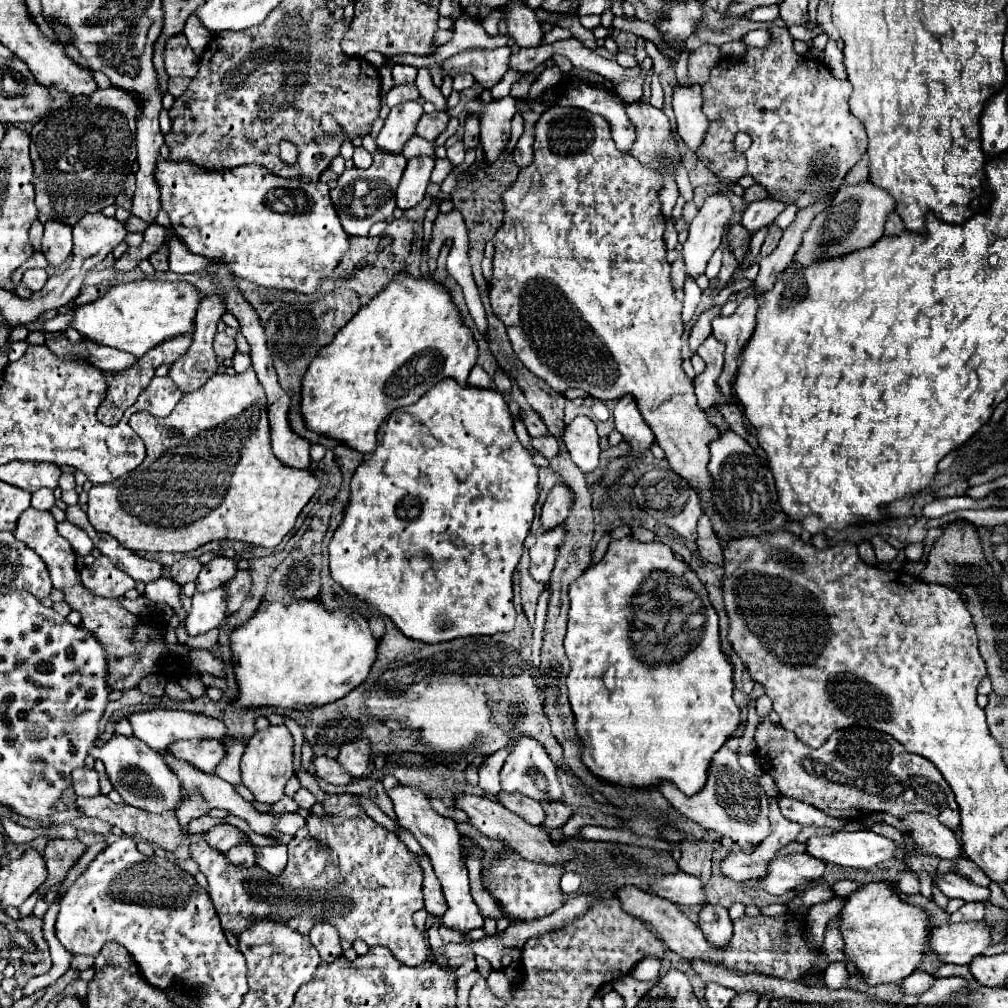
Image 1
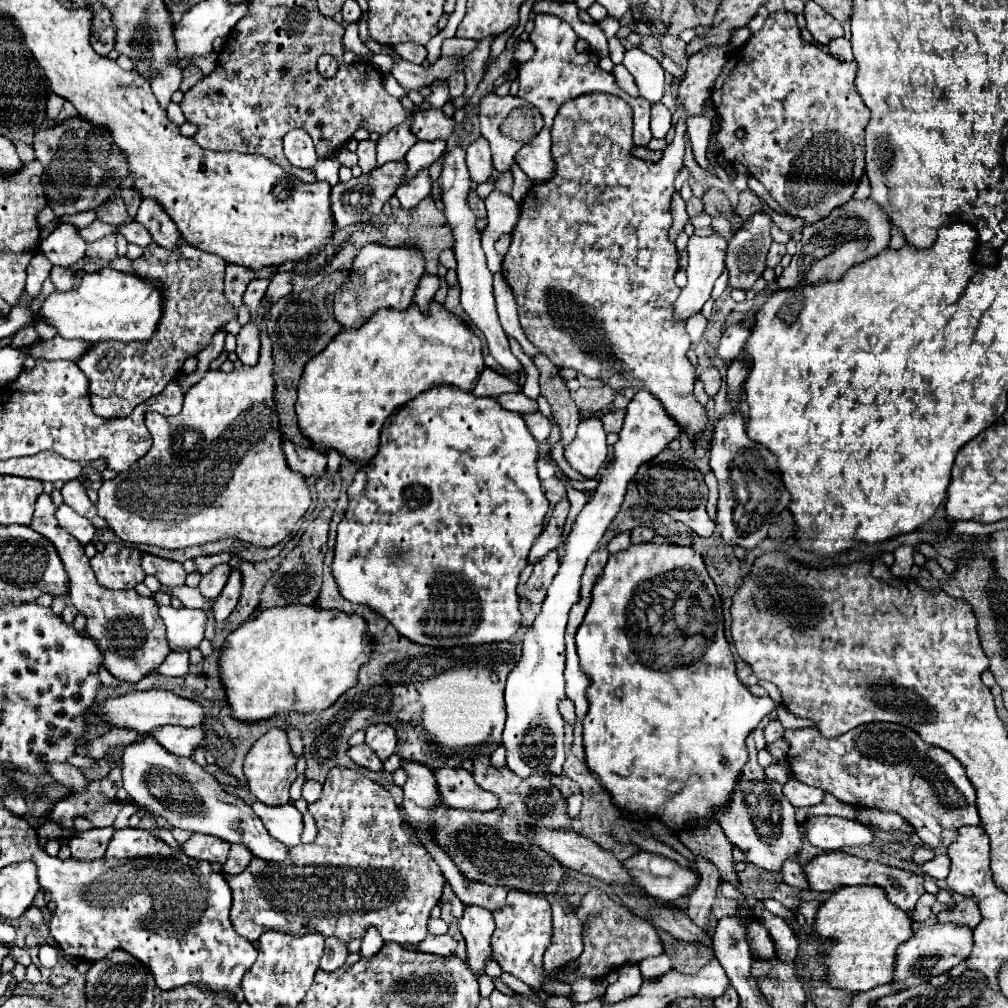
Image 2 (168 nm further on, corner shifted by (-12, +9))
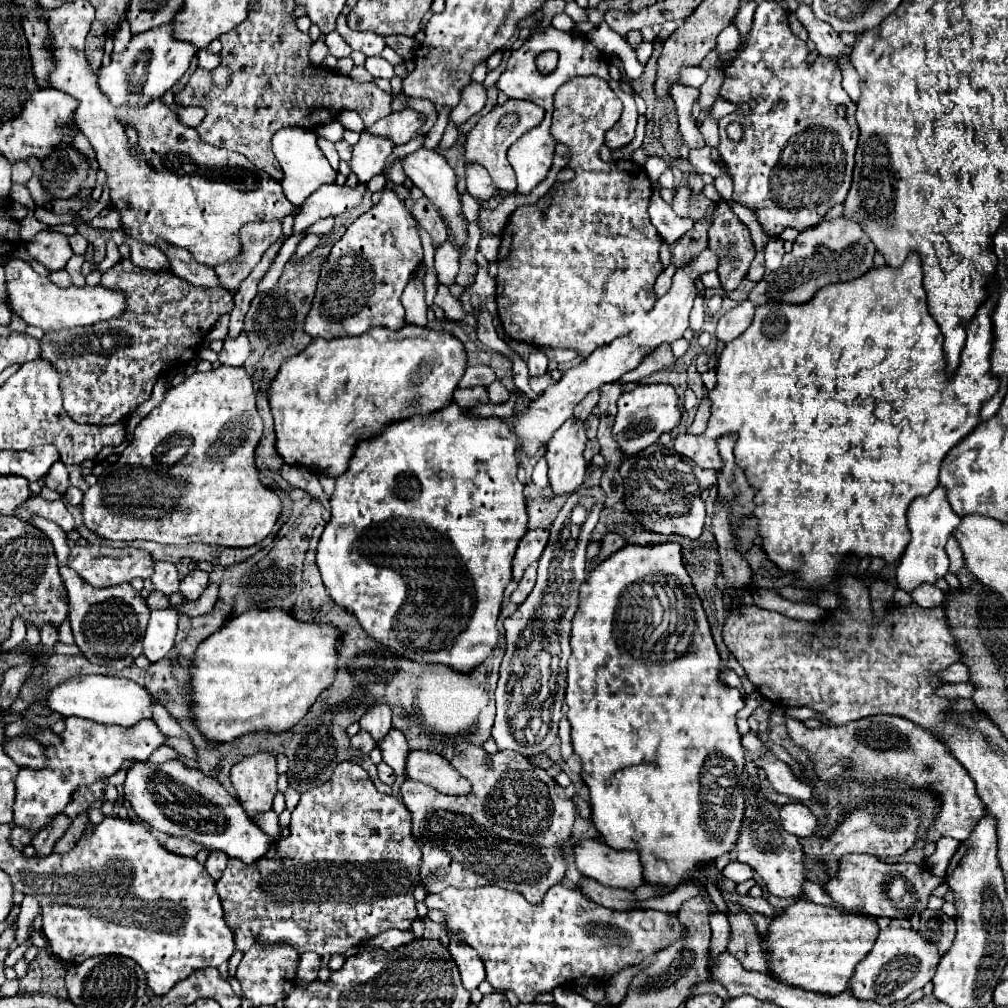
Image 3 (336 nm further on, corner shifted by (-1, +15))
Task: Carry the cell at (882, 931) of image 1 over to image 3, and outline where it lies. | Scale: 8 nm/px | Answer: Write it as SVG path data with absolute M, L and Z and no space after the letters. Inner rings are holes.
M797 899L793 905L785 907L779 917L773 917L767 927L767 937L763 937L763 951L769 957L769 975L781 983L801 987L805 991L821 995L839 995L847 989L847 981L853 975L857 963L871 951L879 929L873 917L861 913L841 913L833 907L817 905L809 899Z

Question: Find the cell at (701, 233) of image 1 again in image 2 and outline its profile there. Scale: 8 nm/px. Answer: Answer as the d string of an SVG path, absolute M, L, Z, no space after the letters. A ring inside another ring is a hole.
M714 231L708 237L690 237L688 245L688 283L682 289L680 297L676 299L676 319L688 319L692 313L700 311L702 305L708 301L714 281L724 269L724 255L726 255L728 241Z

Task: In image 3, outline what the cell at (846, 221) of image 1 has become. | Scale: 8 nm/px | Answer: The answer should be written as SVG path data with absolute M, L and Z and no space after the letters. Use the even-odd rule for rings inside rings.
M845 217L821 221L821 225L799 233L791 253L785 253L781 267L755 283L749 301L753 301L753 305L765 305L771 301L793 305L809 301L817 289L829 283L847 283L865 275L873 267L873 255L875 245L857 223L847 221Z

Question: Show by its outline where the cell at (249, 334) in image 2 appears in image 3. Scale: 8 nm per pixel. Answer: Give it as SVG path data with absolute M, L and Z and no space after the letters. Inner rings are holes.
M241 333L237 339L225 339L223 351L219 353L219 363L221 365L231 365L231 367L241 367L245 359L249 357L251 345L245 333Z

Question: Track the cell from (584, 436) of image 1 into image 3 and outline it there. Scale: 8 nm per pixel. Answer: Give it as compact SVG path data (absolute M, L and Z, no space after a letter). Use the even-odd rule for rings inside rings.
M571 417L547 443L547 465L553 495L573 493L585 481L587 461L583 457L587 437L583 421Z

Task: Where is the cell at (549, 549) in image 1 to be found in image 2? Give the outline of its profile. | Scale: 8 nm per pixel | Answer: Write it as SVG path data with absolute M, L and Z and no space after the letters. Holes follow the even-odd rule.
M550 551L546 555L546 559L540 559L540 563L534 565L534 571L528 579L528 595L526 599L532 601L532 603L542 603L544 601L544 595L546 595L546 589L550 587L552 579L556 577L556 571L560 567L560 557L558 557L558 551Z

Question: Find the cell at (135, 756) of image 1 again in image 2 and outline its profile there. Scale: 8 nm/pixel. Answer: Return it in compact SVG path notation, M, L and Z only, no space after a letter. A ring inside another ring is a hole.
M150 735L124 747L122 779L124 789L134 803L146 807L148 811L154 811L172 827L214 835L228 843L242 843L254 853L254 857L260 857L264 861L288 857L288 847L270 837L250 805L246 805L242 799L236 799L234 795L224 793L220 783L198 763L188 757L178 757L170 751L164 751L164 747L160 747L160 743L156 743L156 739L152 739Z

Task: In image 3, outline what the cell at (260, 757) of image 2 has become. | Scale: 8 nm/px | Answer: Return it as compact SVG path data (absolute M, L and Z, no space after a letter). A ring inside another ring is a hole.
M271 753L245 757L241 763L233 765L231 783L249 819L255 819L257 815L269 811L277 793L275 757Z

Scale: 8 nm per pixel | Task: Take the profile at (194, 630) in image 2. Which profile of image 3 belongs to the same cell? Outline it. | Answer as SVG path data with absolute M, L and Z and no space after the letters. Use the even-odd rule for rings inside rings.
M173 609L151 611L147 631L143 637L143 655L151 663L157 663L171 651L173 639L177 633L177 621L179 621L179 615Z

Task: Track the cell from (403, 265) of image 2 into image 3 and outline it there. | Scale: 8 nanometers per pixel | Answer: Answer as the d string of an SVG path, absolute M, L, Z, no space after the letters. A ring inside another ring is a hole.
M383 191L381 201L347 227L347 231L333 245L327 261L323 263L313 305L305 319L305 333L309 333L309 337L313 339L317 337L335 339L335 337L355 337L371 327L387 327L391 331L401 329L401 325L405 323L401 293L419 265L421 265L421 241L411 209L393 191Z

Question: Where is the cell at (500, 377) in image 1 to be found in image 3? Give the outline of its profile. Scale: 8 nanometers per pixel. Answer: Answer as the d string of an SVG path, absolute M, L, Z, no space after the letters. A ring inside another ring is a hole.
M417 149L413 151L411 155L407 155L403 161L403 171L407 175L407 179L419 187L423 191L423 195L427 199L431 199L437 207L437 211L443 215L443 219L447 221L449 229L453 231L455 239L459 241L457 245L457 251L463 251L463 245L467 241L467 231L465 231L465 225L463 225L463 219L461 219L461 203L459 203L459 193L455 189L455 171L449 167L449 163L445 161L445 157L437 151L427 151L427 149Z

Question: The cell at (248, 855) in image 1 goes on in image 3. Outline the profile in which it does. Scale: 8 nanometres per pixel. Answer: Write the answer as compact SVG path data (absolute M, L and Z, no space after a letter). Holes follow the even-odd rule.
M209 853L209 859L207 859L207 863L205 863L205 869L207 869L207 873L215 879L215 881L219 881L221 879L221 873L225 871L225 867L227 867L227 857L225 857L225 853Z

